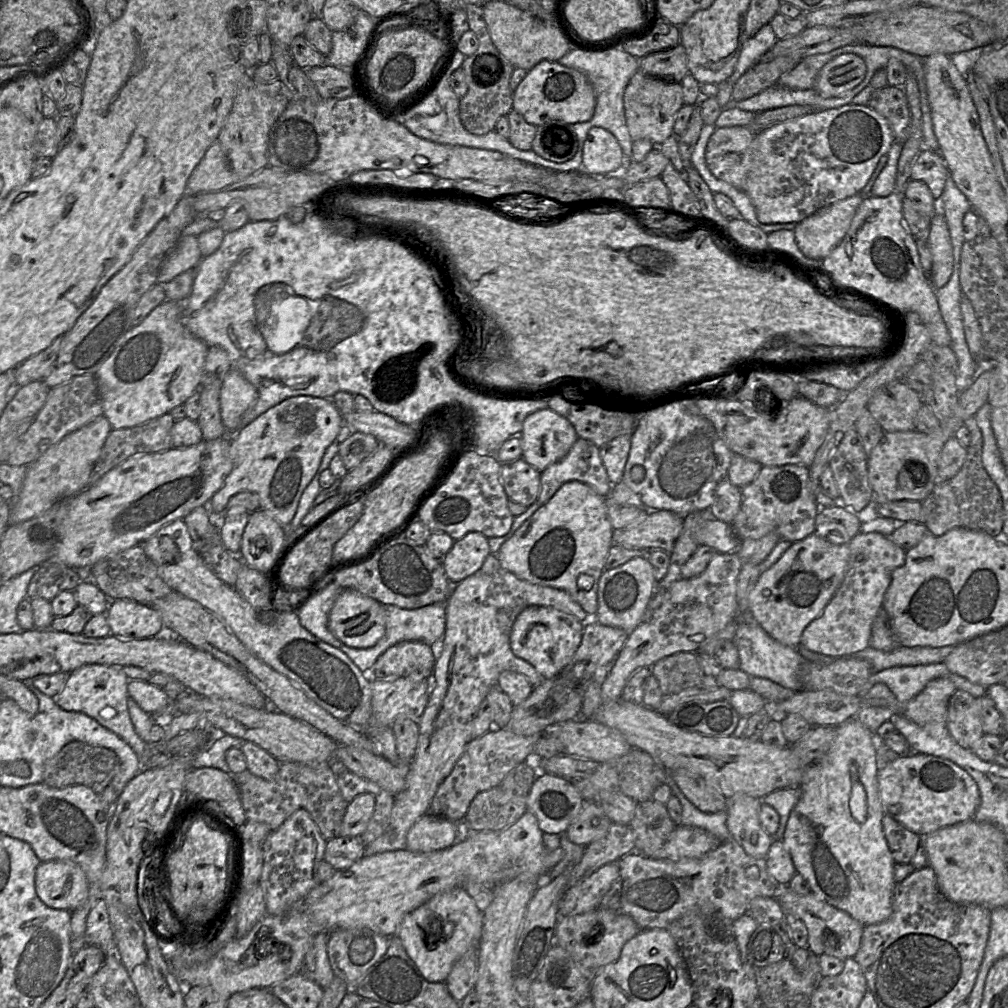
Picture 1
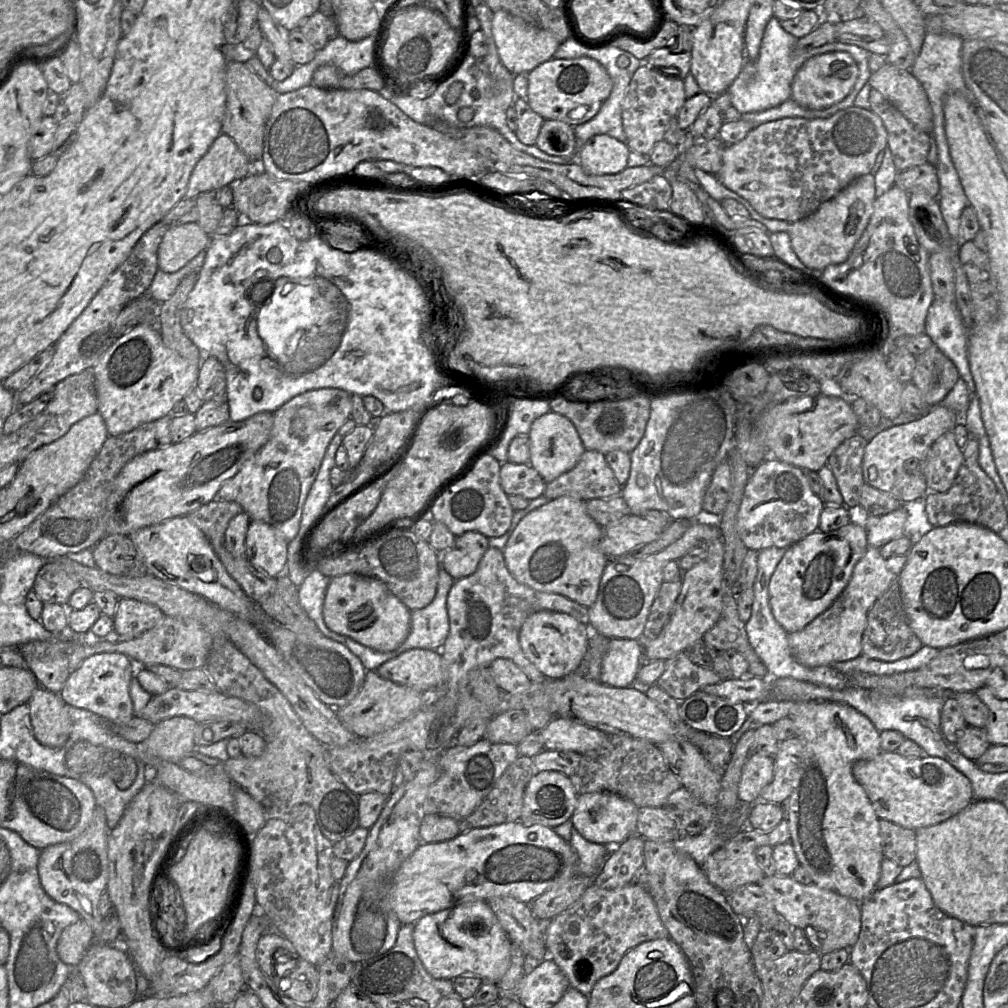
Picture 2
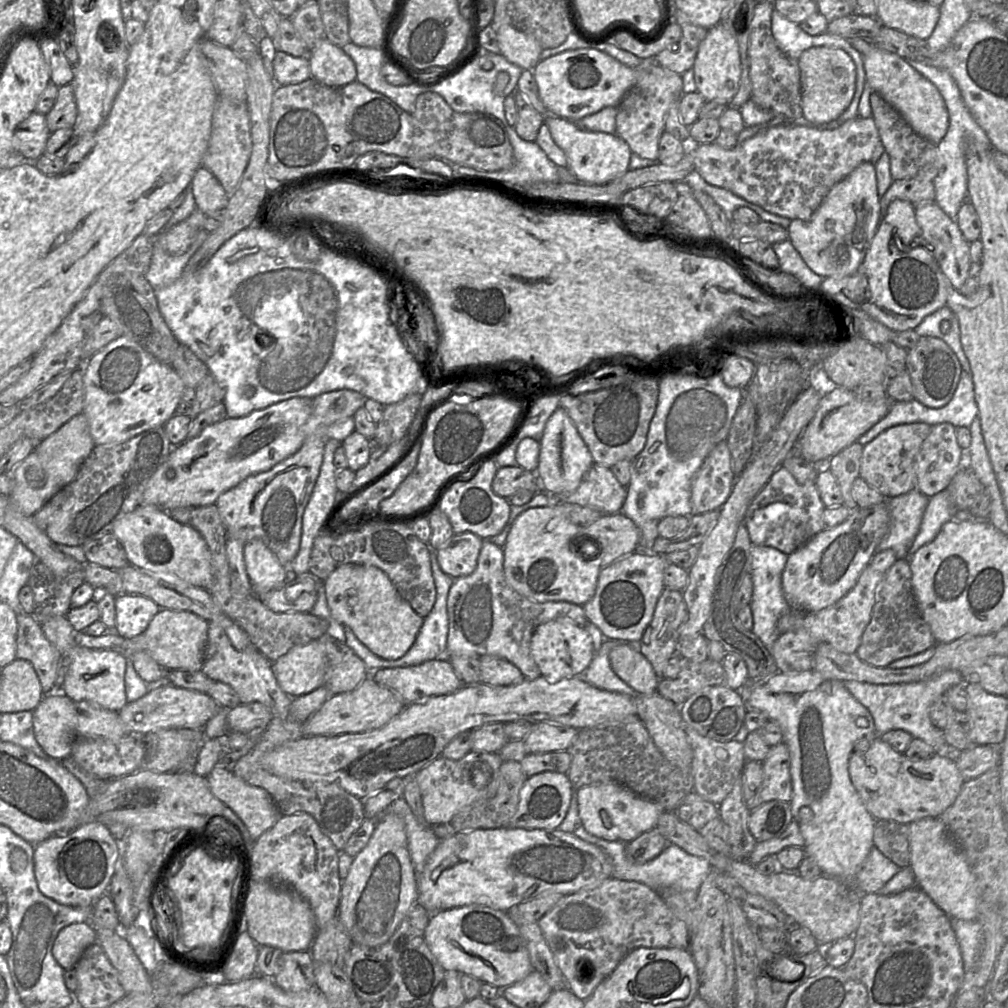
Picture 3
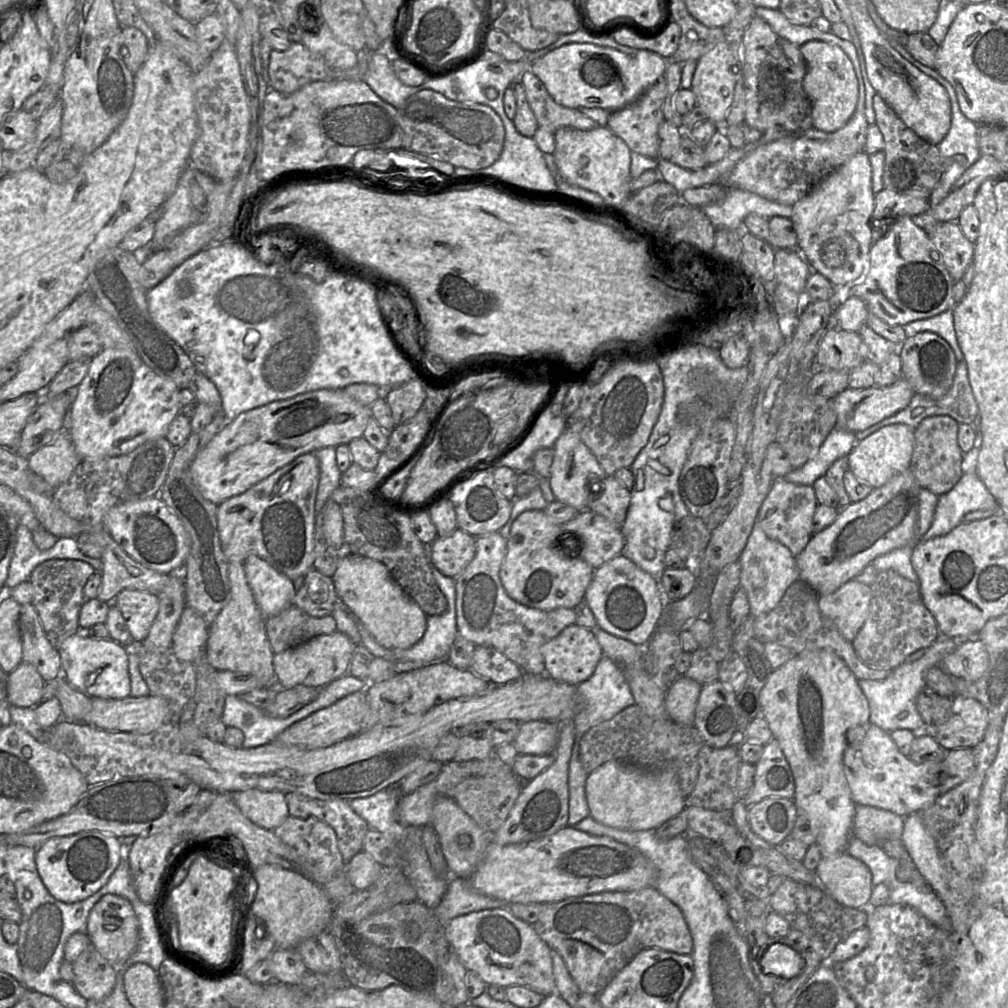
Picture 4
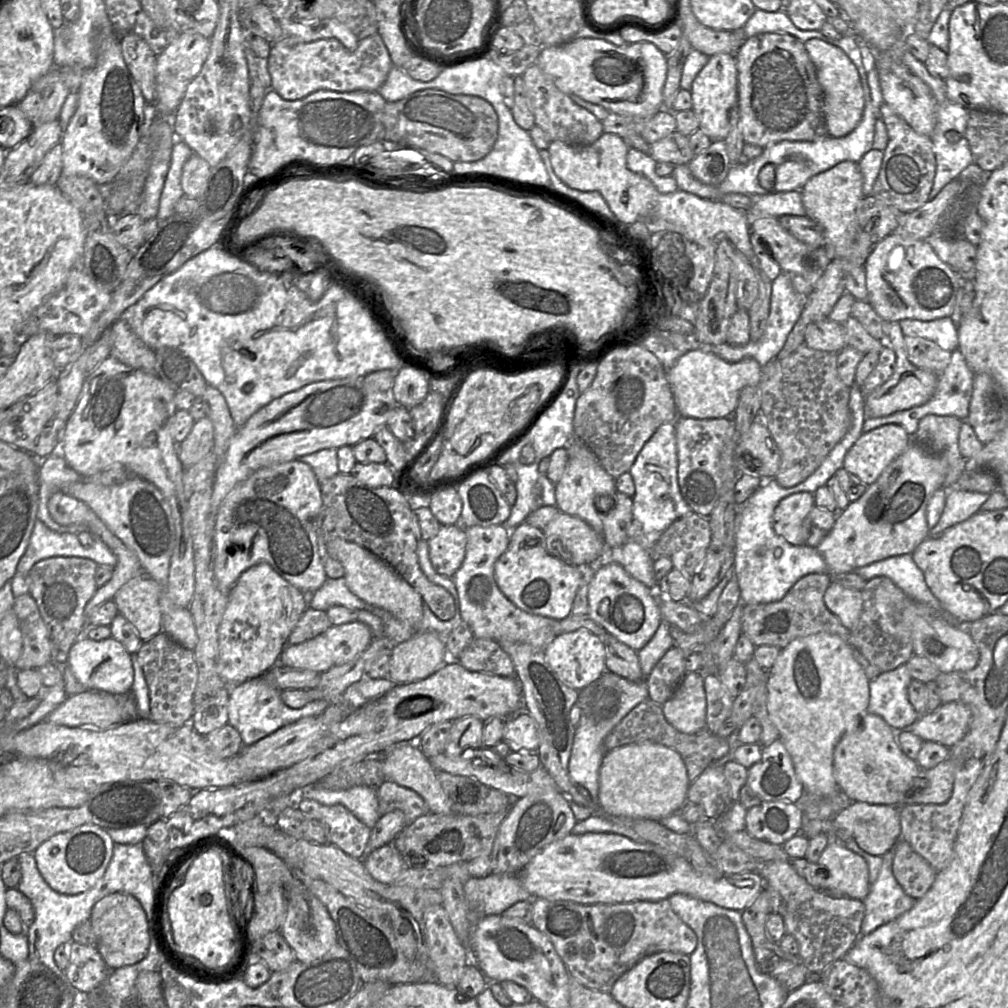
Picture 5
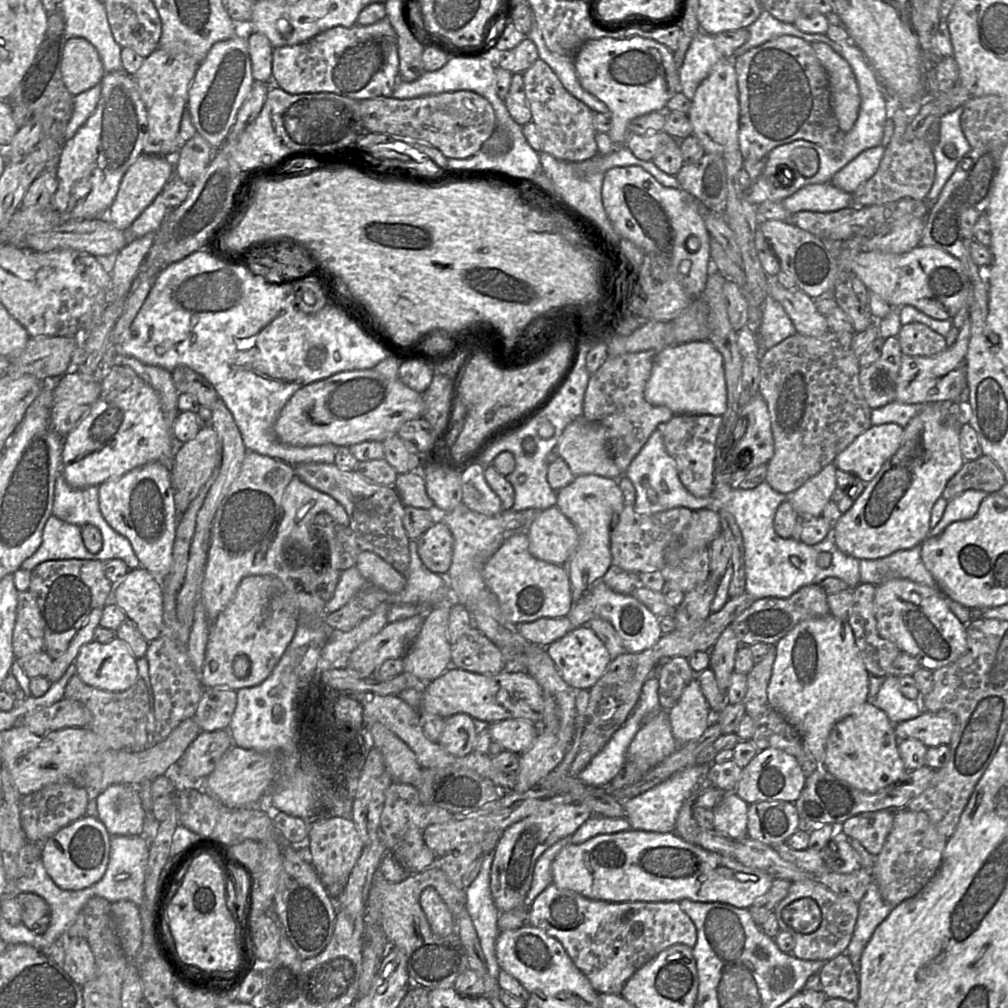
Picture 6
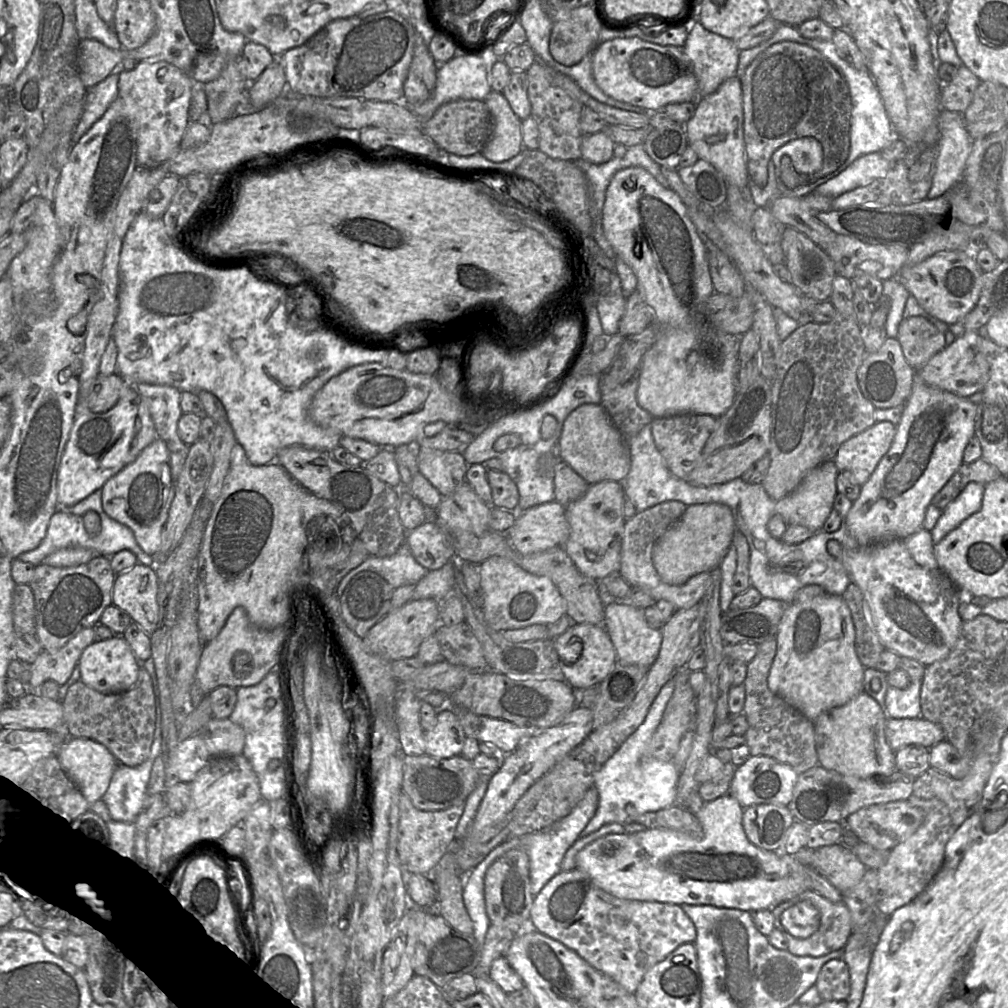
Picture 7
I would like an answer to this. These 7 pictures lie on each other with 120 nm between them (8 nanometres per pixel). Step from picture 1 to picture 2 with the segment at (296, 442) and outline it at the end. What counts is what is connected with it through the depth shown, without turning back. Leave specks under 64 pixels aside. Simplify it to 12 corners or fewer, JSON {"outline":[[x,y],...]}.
{"outline":[[320,388],[273,413],[267,443],[217,498],[287,543],[352,394]]}

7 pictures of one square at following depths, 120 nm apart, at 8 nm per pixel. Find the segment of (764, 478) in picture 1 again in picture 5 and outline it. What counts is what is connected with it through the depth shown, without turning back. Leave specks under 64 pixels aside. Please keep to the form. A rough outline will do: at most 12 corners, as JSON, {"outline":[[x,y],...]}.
{"outline":[[809,492],[783,498],[772,519],[776,534],[805,545],[803,522],[814,506]]}

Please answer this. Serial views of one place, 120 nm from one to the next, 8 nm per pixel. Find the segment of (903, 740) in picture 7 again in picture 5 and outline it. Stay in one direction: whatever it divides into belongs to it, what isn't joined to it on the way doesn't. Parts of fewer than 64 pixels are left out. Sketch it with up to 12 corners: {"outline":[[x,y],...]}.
{"outline":[[952,701],[909,729],[950,749],[966,735],[969,707]]}

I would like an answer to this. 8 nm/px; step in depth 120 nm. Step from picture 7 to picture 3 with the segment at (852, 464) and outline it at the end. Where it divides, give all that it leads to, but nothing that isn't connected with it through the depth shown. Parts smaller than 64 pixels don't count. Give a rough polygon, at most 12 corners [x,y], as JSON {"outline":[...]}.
{"outline":[[899,424],[863,446],[860,477],[885,498],[917,489],[931,430]]}

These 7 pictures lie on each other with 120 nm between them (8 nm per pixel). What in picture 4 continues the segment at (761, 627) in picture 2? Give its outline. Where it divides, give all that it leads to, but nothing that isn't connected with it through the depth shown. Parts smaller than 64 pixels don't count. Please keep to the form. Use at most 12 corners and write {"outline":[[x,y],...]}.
{"outline":[[757,518],[739,561],[750,616],[799,579],[796,557]]}

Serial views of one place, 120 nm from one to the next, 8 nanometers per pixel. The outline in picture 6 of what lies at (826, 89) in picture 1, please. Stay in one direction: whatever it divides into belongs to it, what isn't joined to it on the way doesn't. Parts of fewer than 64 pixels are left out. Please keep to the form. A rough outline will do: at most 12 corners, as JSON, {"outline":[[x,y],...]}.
{"outline":[[811,45],[829,77],[834,116],[848,133],[861,106],[849,63],[829,45]]}

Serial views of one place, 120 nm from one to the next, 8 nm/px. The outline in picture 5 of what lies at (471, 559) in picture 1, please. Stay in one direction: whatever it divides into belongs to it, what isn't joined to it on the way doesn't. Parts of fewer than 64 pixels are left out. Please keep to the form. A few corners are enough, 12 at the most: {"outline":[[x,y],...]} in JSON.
{"outline":[[441,525],[428,541],[434,570],[453,577],[464,561],[462,525]]}

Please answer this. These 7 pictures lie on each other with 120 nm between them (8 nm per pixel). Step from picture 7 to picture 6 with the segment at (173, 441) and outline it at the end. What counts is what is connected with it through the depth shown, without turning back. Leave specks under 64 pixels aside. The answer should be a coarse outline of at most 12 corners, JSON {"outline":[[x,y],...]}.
{"outline":[[119,352],[115,364],[131,368],[156,391],[167,427],[180,411],[170,371]]}

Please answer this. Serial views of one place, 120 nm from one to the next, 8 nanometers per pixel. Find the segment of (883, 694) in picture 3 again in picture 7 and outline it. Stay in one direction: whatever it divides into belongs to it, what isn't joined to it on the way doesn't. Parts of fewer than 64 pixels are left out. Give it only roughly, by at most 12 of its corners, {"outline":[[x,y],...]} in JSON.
{"outline":[[922,680],[905,689],[889,686],[888,718],[921,717]]}

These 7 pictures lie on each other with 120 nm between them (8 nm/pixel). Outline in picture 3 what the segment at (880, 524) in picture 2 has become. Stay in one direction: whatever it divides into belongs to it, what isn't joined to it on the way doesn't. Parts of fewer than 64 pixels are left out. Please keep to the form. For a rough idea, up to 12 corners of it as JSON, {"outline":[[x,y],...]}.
{"outline":[[918,489],[886,498],[889,530],[875,553],[907,559],[929,497]]}

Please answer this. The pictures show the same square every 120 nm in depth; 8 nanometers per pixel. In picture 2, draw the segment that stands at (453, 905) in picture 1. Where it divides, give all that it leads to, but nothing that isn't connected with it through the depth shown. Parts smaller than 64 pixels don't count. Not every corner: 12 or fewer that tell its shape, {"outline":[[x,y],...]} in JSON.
{"outline":[[486,901],[413,924],[415,950],[437,979],[497,983],[512,941]]}

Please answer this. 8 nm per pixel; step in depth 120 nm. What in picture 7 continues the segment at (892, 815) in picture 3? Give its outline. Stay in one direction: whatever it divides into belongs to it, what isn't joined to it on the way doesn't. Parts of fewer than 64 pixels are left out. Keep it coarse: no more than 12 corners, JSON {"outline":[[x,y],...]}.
{"outline":[[861,692],[815,721],[819,765],[898,771],[888,716]]}

